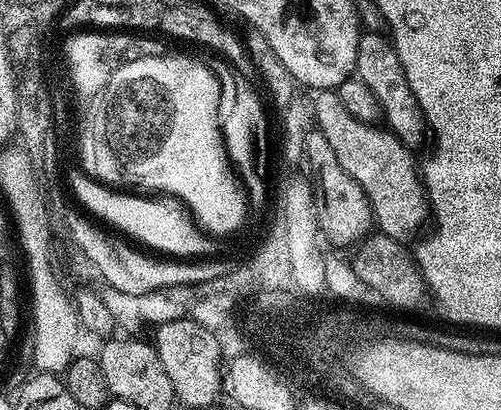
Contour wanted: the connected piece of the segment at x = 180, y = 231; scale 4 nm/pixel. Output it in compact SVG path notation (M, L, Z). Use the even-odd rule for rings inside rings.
M81 181L81 186L77 188L76 194L80 197L80 202L89 210L89 215L97 214L100 218L105 218L112 226L117 226L124 234L129 234L132 238L137 238L140 242L145 242L153 251L164 256L200 256L202 252L213 249L208 240L190 226L184 210L176 202L142 202L126 196L114 196L106 192L104 188L98 188L94 182Z

